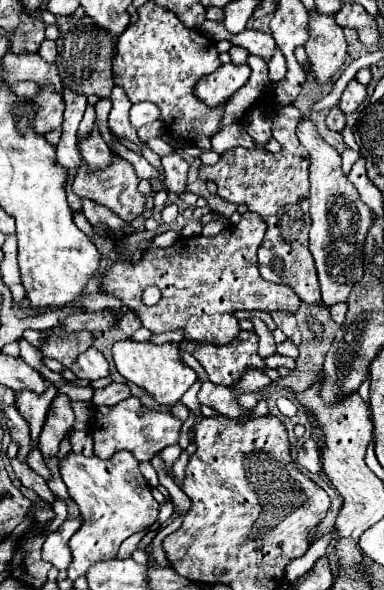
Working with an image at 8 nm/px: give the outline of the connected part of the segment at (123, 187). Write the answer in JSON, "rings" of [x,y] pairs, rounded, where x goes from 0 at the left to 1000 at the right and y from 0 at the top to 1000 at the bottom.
{"rings":[[[292,263],[292,276],[266,290],[234,290],[229,276],[214,269],[198,303],[193,303],[193,327],[203,334],[250,341],[250,344],[292,354],[323,375],[344,375],[354,368],[370,368],[370,361],[380,354],[380,337],[359,324],[359,310],[365,310],[365,303],[344,283],[344,276],[333,276],[328,269],[313,269],[307,263]]]}

